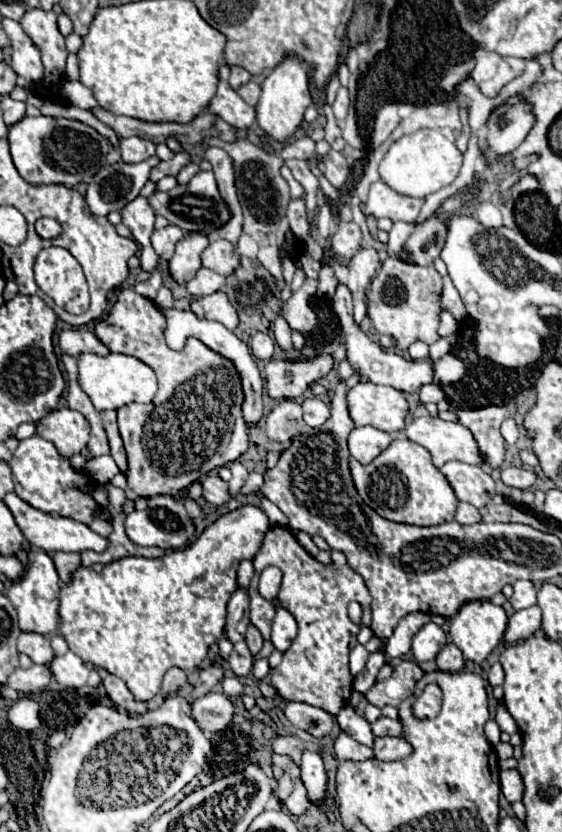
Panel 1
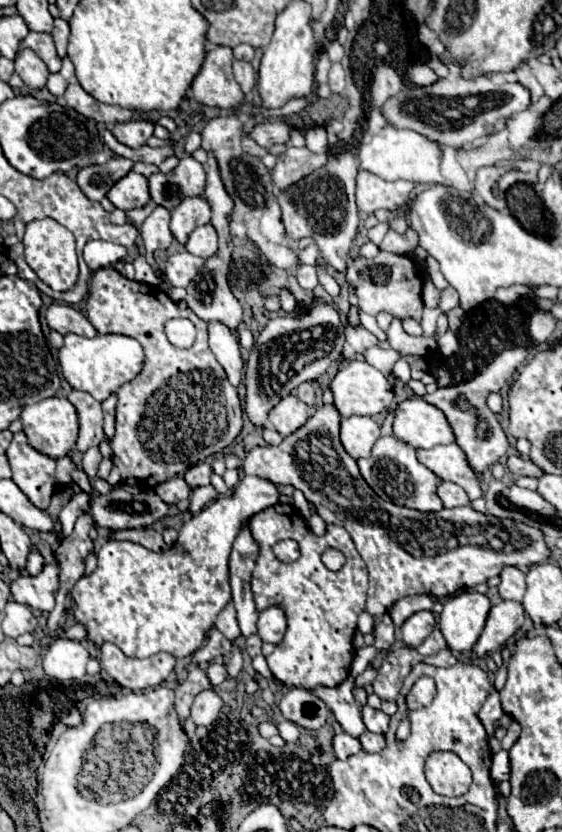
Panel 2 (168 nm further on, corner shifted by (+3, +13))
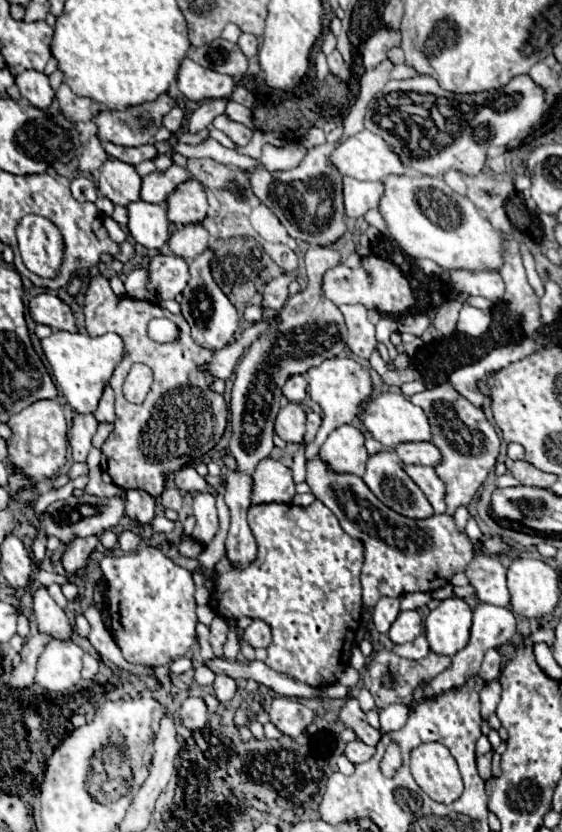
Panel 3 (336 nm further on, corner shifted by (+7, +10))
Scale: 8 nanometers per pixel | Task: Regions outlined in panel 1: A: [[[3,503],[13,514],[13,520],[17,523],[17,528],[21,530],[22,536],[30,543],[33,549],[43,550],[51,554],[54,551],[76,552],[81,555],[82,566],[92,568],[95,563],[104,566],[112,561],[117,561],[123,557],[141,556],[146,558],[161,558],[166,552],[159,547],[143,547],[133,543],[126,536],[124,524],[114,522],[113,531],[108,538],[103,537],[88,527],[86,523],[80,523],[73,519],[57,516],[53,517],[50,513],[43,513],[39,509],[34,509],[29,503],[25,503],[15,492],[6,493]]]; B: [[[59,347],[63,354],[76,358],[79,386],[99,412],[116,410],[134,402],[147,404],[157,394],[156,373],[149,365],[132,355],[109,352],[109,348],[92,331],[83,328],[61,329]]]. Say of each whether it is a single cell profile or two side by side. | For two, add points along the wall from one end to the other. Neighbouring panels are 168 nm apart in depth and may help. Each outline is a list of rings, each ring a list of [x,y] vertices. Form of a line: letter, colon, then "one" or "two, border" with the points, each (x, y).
A: two, border (107, 538), (107, 544), (102, 551), (86, 549), (80, 554)
B: two, border (110, 352), (103, 355), (93, 352), (82, 352), (76, 358)

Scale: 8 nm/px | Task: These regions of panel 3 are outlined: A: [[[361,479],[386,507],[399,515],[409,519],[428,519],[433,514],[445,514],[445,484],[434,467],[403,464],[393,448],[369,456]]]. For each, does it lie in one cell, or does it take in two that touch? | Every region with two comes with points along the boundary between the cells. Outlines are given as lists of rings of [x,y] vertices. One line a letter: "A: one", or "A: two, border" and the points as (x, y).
A: two, border (402, 463), (401, 468), (419, 488), (434, 513)

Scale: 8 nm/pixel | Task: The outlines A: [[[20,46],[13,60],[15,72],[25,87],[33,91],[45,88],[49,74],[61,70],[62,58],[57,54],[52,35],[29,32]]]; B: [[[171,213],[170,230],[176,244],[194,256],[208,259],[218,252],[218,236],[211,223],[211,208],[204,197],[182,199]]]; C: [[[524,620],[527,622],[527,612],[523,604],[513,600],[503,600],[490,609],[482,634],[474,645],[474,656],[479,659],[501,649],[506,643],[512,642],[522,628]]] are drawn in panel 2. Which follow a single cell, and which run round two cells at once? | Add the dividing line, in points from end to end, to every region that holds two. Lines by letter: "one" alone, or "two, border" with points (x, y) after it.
A: two, border (21, 47), (31, 47), (51, 72)
B: two, border (210, 223), (198, 225), (189, 234), (183, 247)
C: one

